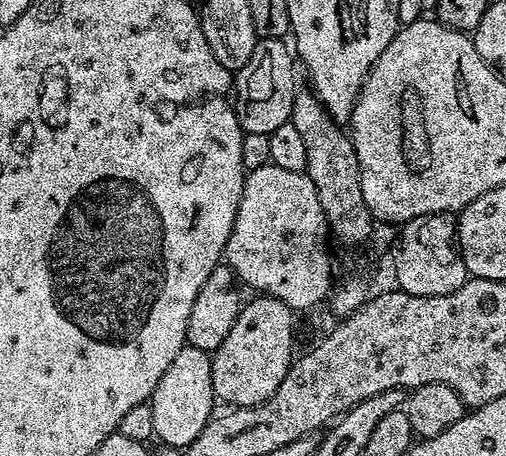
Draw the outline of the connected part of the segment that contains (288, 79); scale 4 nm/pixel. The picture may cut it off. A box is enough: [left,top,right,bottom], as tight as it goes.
[231,38,299,135]

